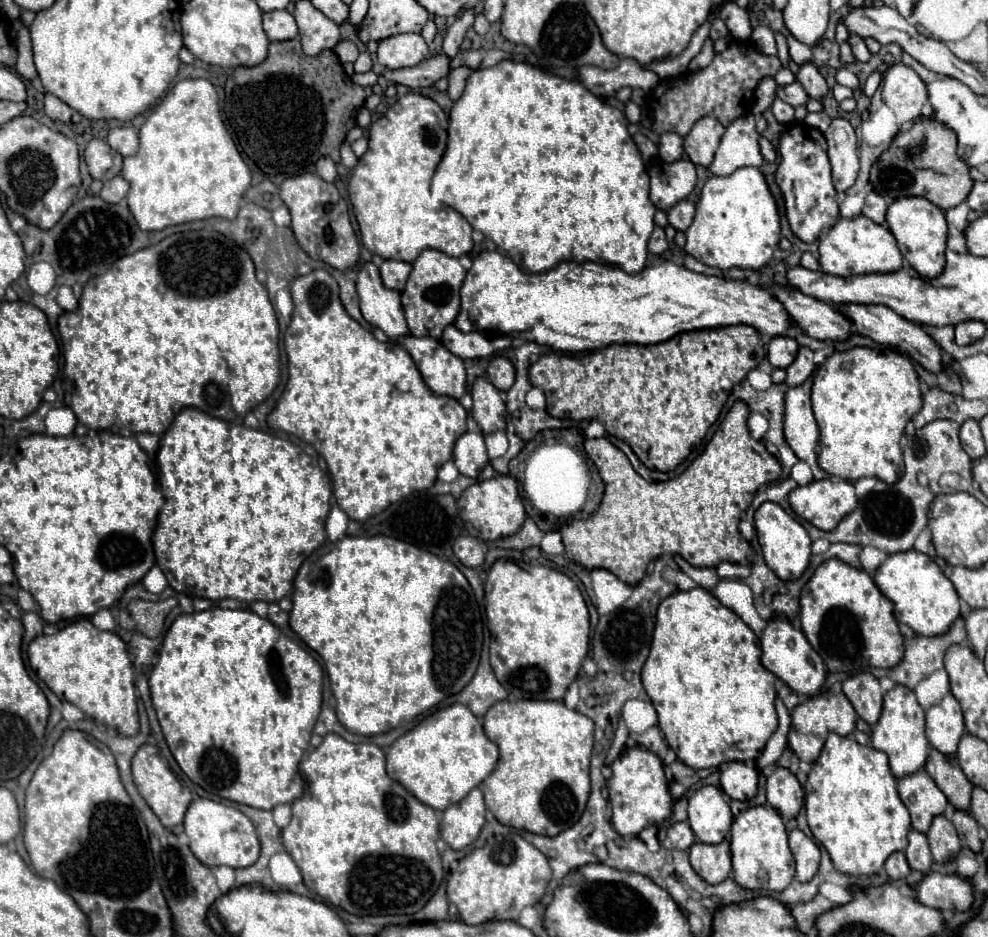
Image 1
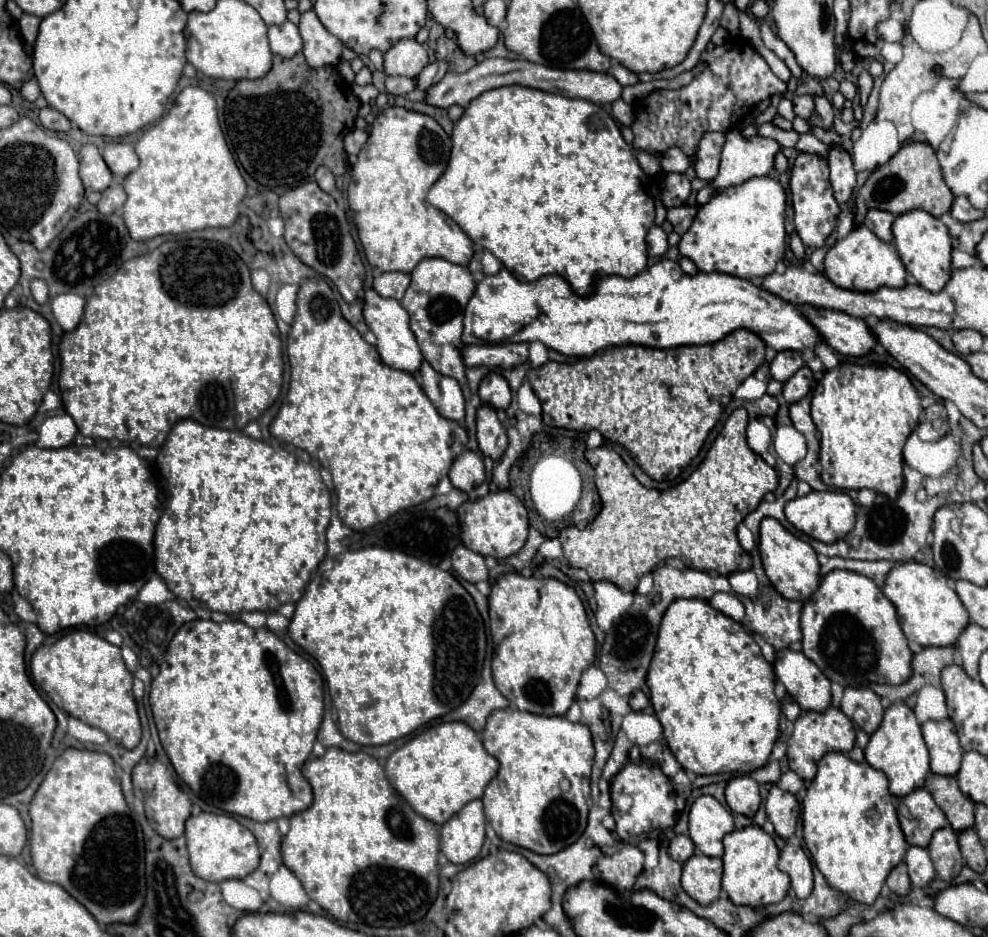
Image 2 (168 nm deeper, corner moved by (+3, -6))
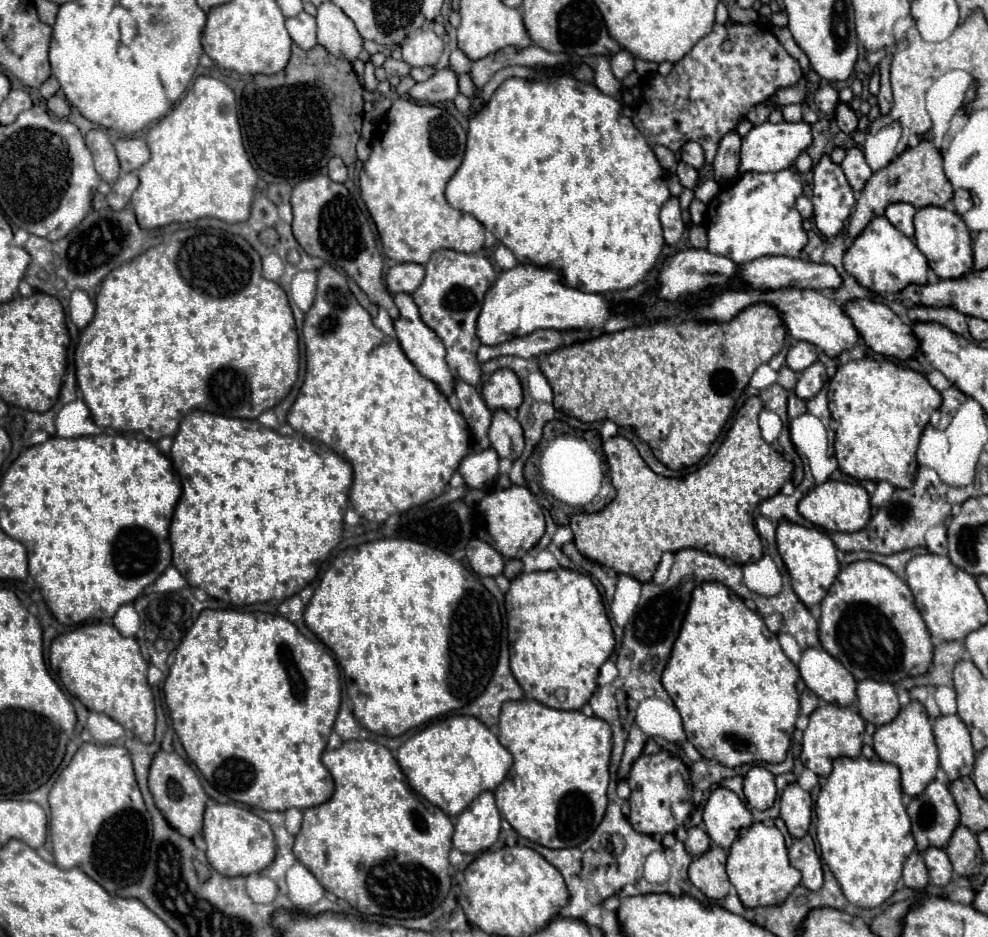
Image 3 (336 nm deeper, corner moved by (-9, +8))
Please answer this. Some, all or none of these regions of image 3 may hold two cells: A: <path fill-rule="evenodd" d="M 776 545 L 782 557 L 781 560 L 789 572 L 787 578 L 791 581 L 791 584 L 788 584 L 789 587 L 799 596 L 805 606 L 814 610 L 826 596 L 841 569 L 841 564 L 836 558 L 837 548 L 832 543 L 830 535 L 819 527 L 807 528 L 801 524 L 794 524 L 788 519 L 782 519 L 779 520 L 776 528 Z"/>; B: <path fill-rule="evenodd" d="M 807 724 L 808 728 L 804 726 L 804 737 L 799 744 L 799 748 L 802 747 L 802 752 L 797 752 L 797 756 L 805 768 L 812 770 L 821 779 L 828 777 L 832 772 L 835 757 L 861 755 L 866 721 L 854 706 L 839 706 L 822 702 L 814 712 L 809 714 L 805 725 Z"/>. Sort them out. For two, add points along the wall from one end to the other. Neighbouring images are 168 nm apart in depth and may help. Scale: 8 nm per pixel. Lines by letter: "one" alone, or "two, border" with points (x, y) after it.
A: one
B: one

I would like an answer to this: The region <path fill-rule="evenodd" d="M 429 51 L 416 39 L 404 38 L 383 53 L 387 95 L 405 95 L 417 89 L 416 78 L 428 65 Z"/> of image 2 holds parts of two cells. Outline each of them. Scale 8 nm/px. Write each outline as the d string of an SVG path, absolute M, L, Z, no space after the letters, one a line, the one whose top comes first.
M404 38L383 53L384 75L417 78L428 65L429 51L416 39Z
M384 75L383 79L386 79L386 88L383 88L383 91L387 95L405 95L411 90L417 89L415 78Z

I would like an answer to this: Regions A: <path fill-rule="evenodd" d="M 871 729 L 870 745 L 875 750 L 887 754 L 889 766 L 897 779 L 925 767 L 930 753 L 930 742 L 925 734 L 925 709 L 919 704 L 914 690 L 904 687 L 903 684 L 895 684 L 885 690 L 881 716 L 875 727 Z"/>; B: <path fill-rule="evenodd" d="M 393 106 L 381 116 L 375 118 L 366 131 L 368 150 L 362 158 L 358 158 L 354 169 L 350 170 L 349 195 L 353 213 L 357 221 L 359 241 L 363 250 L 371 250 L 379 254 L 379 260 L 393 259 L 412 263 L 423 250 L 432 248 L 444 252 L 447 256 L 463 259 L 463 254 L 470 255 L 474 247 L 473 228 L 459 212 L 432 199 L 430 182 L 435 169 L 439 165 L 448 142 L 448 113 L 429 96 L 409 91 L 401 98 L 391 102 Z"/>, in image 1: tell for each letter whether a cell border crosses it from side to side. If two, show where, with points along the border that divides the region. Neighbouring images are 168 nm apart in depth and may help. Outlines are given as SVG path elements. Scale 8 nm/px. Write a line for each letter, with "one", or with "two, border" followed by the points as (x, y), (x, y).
A: one
B: one

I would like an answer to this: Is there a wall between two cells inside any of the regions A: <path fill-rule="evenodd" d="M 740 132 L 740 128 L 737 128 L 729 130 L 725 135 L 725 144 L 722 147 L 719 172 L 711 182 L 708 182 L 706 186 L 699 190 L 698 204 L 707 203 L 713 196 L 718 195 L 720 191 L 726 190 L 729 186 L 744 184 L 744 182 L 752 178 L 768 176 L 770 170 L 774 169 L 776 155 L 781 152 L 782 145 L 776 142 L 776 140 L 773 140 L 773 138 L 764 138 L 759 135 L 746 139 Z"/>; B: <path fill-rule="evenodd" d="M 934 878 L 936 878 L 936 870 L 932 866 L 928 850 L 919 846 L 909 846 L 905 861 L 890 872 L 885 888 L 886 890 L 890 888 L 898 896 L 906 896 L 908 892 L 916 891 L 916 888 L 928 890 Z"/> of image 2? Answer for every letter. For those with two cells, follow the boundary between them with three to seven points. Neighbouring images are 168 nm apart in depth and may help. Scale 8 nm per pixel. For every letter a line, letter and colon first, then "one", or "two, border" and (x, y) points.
A: one
B: two, border (904, 862), (908, 876), (912, 890)

